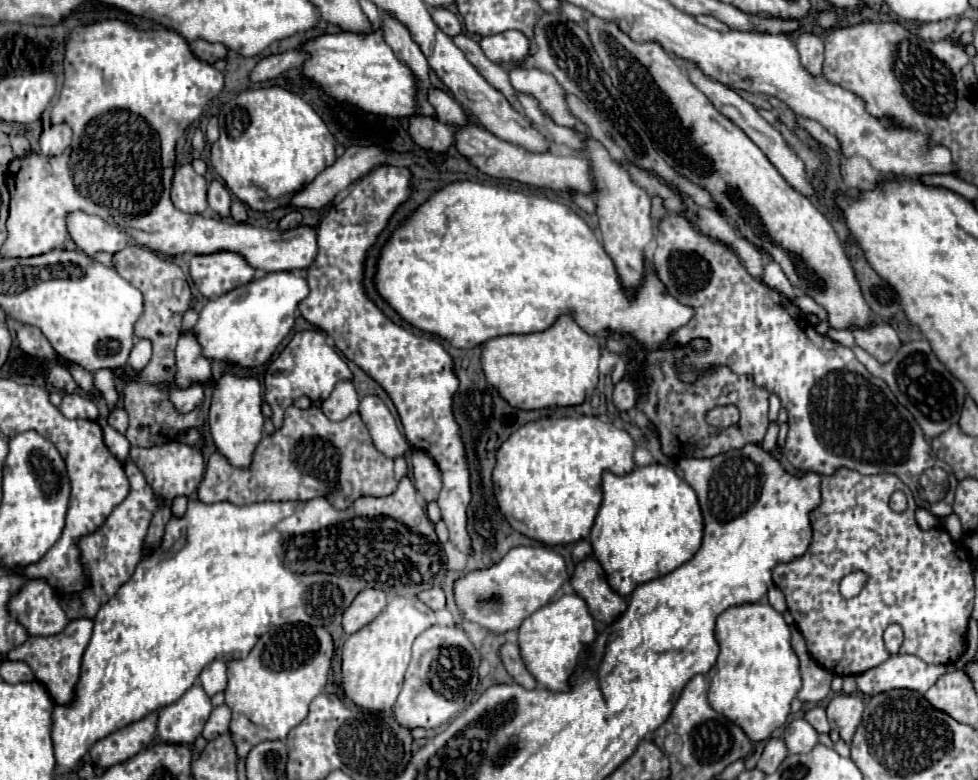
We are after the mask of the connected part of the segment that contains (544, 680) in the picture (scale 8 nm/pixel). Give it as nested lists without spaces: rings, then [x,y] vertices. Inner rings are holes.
[[[576,593],[562,595],[558,601],[540,607],[536,613],[524,619],[518,629],[518,647],[526,669],[542,687],[550,691],[568,689],[568,677],[572,677],[580,653],[584,651],[584,647],[592,645],[594,639],[594,619],[588,613],[586,601]]]

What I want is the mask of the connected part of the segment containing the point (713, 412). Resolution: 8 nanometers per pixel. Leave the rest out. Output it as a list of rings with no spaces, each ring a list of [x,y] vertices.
[[[724,405],[724,407],[712,407],[706,413],[706,421],[712,427],[730,427],[738,421],[738,409],[734,405]]]

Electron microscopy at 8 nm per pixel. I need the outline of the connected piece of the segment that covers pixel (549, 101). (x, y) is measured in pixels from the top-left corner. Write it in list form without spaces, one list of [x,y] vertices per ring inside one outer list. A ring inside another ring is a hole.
[[[514,69],[510,73],[510,83],[520,93],[532,93],[534,97],[540,97],[540,105],[560,121],[560,125],[568,125],[572,121],[572,113],[568,111],[568,105],[564,101],[566,91],[556,85],[556,79],[548,73],[540,73],[538,69]]]

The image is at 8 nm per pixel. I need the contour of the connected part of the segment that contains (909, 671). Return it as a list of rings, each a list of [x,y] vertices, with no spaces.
[[[892,655],[886,663],[858,675],[856,683],[866,695],[878,695],[890,689],[926,693],[936,683],[936,677],[948,673],[948,669],[952,665],[928,665],[914,655]]]

